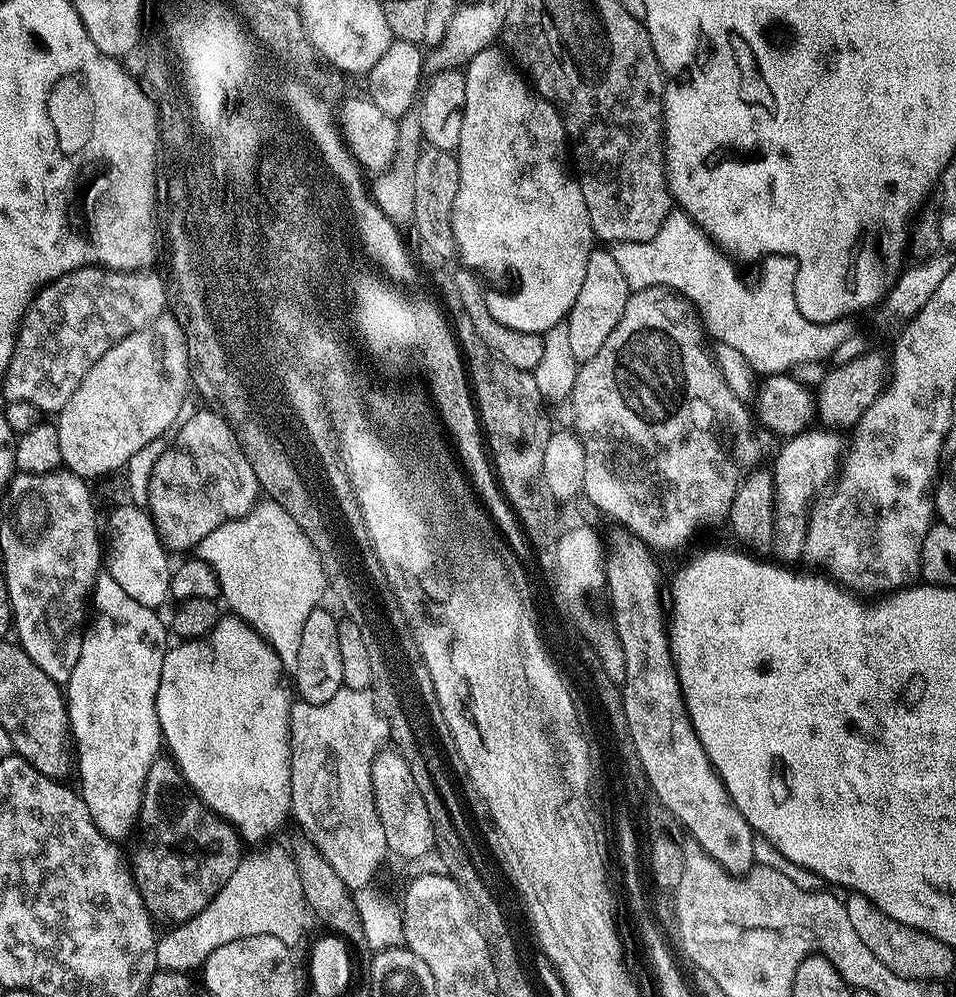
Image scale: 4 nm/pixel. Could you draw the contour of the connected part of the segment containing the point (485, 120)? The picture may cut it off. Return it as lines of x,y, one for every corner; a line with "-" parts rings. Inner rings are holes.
499,47
483,48
474,58
468,61
463,69
466,78
466,106
462,114
462,132
460,141
454,153
458,164
458,188
452,202
452,238
456,243
455,251
460,254
463,267
475,270
477,273
485,272
488,276
512,276
512,284
516,289
513,292
503,292
500,288
488,288
484,293
486,306
490,306
490,314
502,322
502,326
510,326
510,330
526,330
548,334
556,323
563,321
568,311
574,306
574,298
581,286
581,280
586,272
586,258
590,258
594,247
594,237
590,226
590,216
586,214
586,202
582,198
580,184
574,179
573,173
566,167
566,137
564,123
556,112
556,107
546,102
533,90
527,79
518,71
515,64

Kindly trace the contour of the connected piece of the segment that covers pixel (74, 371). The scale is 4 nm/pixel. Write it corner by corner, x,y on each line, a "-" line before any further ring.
95,266
91,268
76,268
72,272
66,273
62,278
58,278
53,284
47,284
45,288
40,289
36,297
32,300
32,304
26,310
24,320
20,323
20,330
16,333
14,354
10,358
10,364
2,377
2,383
4,383
3,399
5,401
17,400
18,402
30,402
44,414
48,414
48,412
52,412
51,414
59,413
60,409
64,408
66,402
70,400
70,394
74,394
74,390
78,390
78,386
85,374
90,370
90,366
94,366
94,362
98,362
98,358
102,358
102,354
106,354
106,350
110,350
110,346
114,346
122,338
126,338
130,334
148,327
165,309
163,308
164,280
158,273
152,271
116,272
113,268
97,268

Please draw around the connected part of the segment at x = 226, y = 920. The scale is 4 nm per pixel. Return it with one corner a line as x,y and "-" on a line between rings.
268,845
257,847
260,849
250,853
247,851
226,885
197,916
177,923
172,927
174,929
157,939
156,965
159,969
185,974
194,972
194,969
197,971
218,946
258,934
278,938
291,948
303,939
308,907
297,867
285,847

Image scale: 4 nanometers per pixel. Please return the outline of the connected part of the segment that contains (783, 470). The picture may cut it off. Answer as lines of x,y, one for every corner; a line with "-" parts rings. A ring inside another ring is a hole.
814,428
804,429
803,432
800,432
796,436
791,436
788,439
785,439
781,444
783,444
782,448
779,450
775,460
774,466
771,467
772,473
772,547
770,549
771,557
782,564
791,564
790,562
797,560
803,555
804,548
804,538
805,538
805,530
807,528
807,512
808,512
808,504
802,500
802,498
811,501
813,499
812,494
815,492
816,488
824,485
825,486
833,479
833,476
837,473
840,465
840,455
842,452
842,444
840,448
840,440
837,436
839,436
835,431
827,430
824,428
817,428
818,430
814,430

